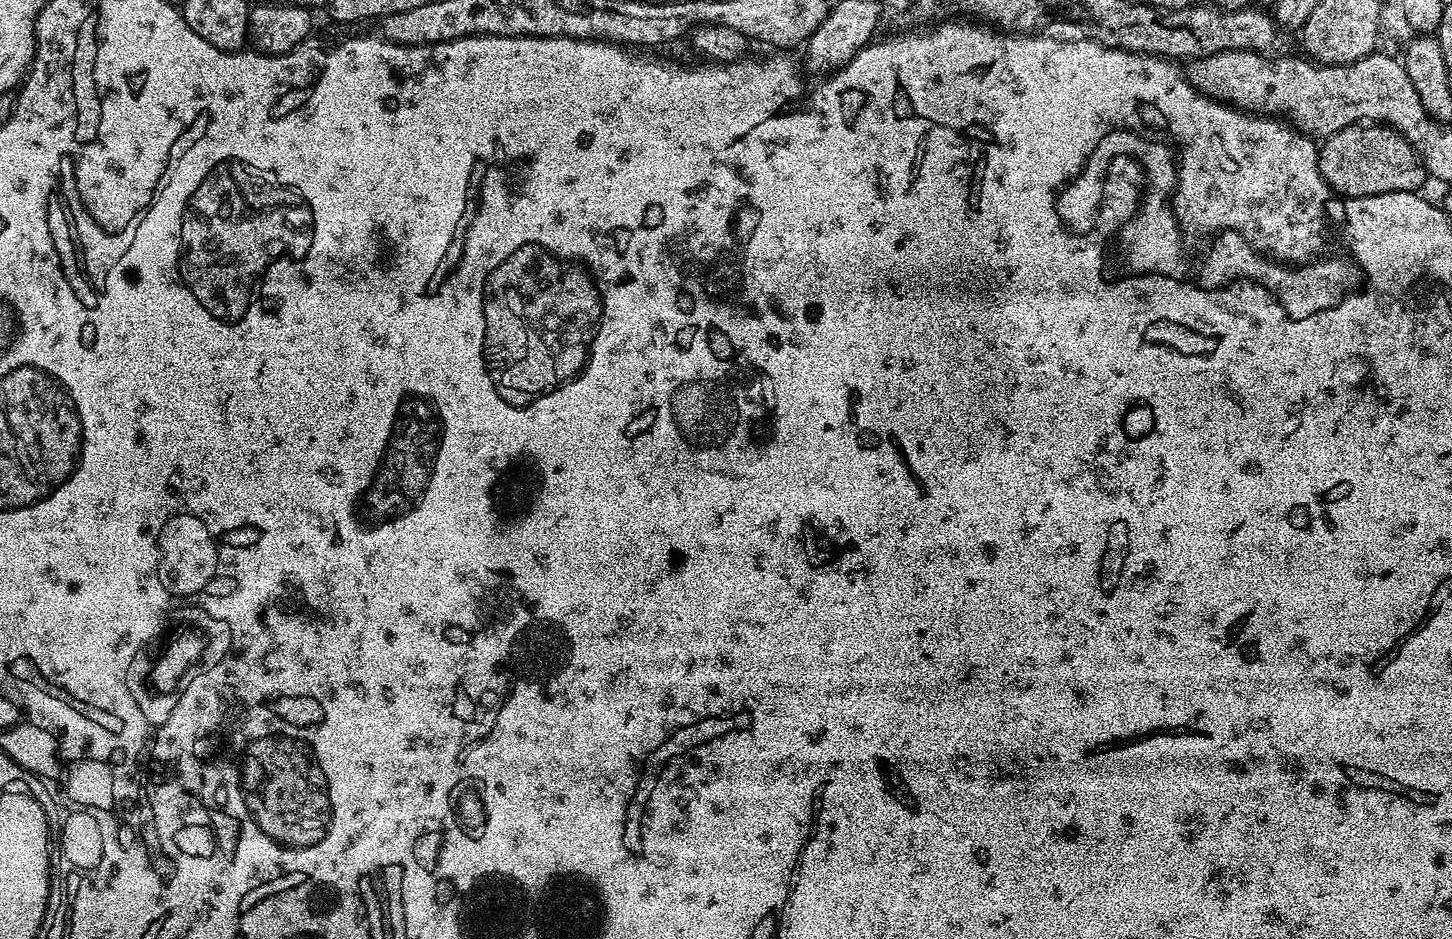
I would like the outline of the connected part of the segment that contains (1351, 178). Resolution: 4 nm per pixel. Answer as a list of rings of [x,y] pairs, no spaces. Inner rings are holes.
[[[1351,124],[1327,137],[1316,157],[1324,183],[1341,198],[1381,196],[1395,192],[1421,191],[1426,173],[1424,161],[1401,132],[1386,124]]]

